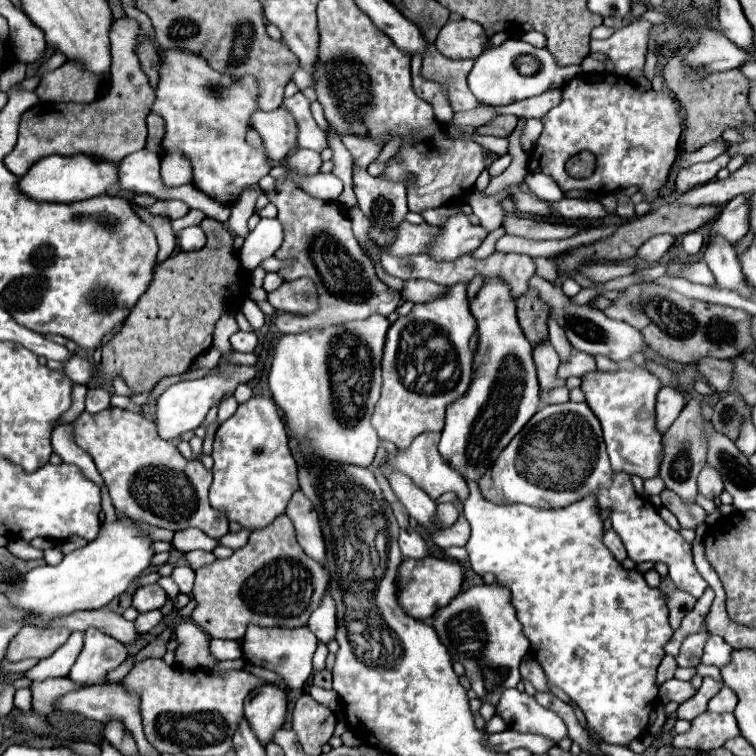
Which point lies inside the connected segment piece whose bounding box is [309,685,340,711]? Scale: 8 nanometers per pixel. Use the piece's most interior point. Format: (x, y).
(329, 698)

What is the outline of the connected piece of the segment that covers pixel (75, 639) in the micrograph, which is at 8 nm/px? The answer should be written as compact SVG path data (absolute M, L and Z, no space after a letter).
M73 631L65 645L61 645L51 657L41 659L35 667L25 671L25 677L31 681L39 681L45 677L65 677L71 665L75 663L77 653L81 651L81 645L83 645L83 633Z

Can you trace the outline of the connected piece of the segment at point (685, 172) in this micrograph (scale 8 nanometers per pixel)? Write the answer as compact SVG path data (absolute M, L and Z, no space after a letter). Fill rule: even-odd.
M723 153L723 155L715 157L713 161L695 163L695 165L691 165L691 167L687 167L687 169L681 169L679 175L677 175L677 181L675 181L677 193L679 193L679 195L681 195L681 193L687 193L687 191L691 191L691 189L695 189L695 187L699 187L699 185L705 185L707 181L715 179L717 171L723 169L723 167L727 167L729 161L731 161L729 153Z

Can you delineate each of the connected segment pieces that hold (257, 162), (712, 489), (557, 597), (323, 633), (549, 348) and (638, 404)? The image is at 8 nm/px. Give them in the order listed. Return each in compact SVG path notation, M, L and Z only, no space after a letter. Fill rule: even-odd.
M161 49L161 67L159 67L159 83L155 89L155 101L151 113L163 117L165 121L165 137L161 141L161 155L181 153L189 159L193 169L193 185L203 191L213 201L233 207L241 193L249 185L257 185L261 177L269 175L273 163L267 157L265 149L255 149L247 143L247 131L253 129L251 115L259 109L259 87L255 77L241 77L231 79L207 65L201 55L183 49Z
M711 465L703 467L697 483L699 483L699 493L703 493L709 499L719 497L723 491L723 479L721 479L719 471L715 471L715 467L711 467Z
M469 483L469 497L465 499L465 509L463 509L463 515L467 517L467 521L471 523L471 537L465 545L467 553L469 553L469 561L471 561L471 567L477 575L485 575L485 573L493 573L497 583L507 587L511 591L511 603L517 611L517 619L521 621L521 625L525 627L525 635L527 639L531 641L531 651L533 651L533 657L539 661L539 665L543 667L547 679L557 685L559 689L563 689L571 701L575 701L581 711L585 713L585 719L589 723L591 729L595 729L601 739L605 743L615 743L615 745L627 745L629 741L641 737L647 733L647 719L649 719L649 711L655 707L655 697L657 697L657 685L655 685L655 675L657 675L657 667L661 663L661 659L665 657L665 651L663 651L663 645L669 641L673 629L669 625L669 611L667 611L667 605L665 605L665 599L659 591L651 589L643 575L637 573L635 569L631 571L625 571L621 567L621 563L617 563L611 555L611 551L603 545L603 523L599 519L599 509L597 509L597 502L593 495L581 499L567 507L560 509L537 509L537 507L529 507L529 505L495 505L495 503L489 503L481 497L479 493L479 487L477 483Z
M331 591L323 595L321 605L311 613L307 627L313 631L319 643L331 643L335 639L337 617L335 617L335 601L331 599Z
M541 341L533 347L533 361L537 367L537 377L539 377L539 385L541 389L553 389L553 387L561 387L563 381L559 381L555 377L557 367L561 363L555 347L547 341Z
M621 367L617 371L593 371L581 379L581 391L595 417L601 421L607 453L615 471L653 479L659 475L661 463L661 433L655 427L655 397L661 385L645 367Z

